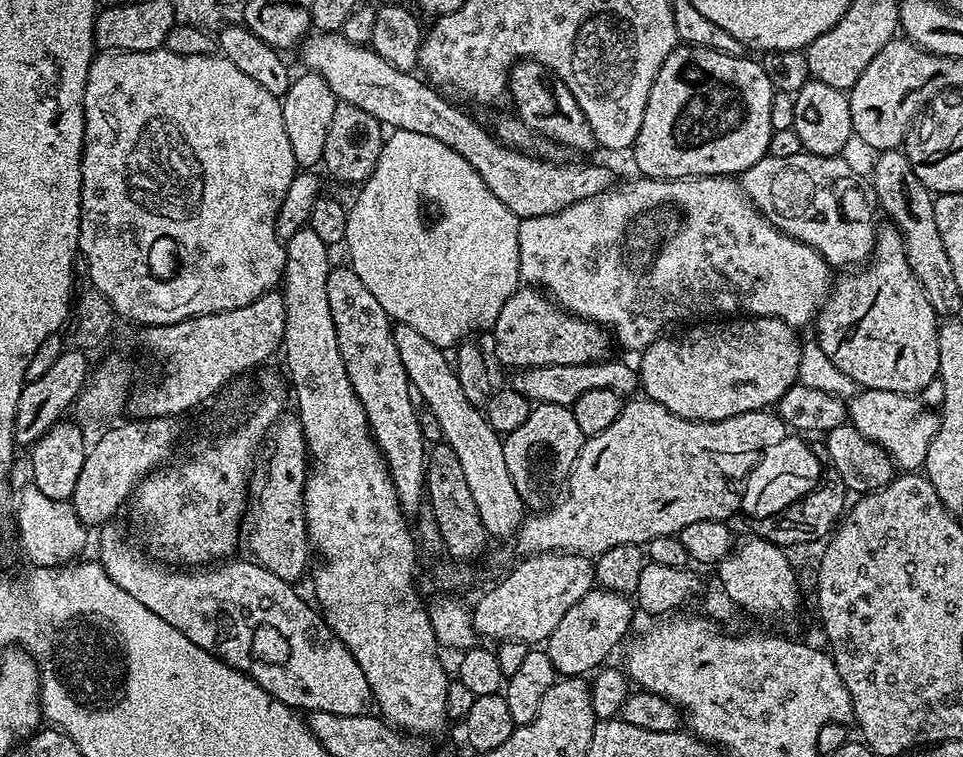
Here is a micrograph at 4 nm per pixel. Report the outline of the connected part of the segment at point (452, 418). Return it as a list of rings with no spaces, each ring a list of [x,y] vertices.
[[[396,324],[392,337],[415,395],[424,399],[429,414],[436,419],[444,435],[441,436],[443,443],[449,444],[458,454],[458,462],[474,497],[474,506],[478,506],[478,514],[482,517],[482,526],[486,526],[489,537],[515,537],[526,519],[526,509],[518,490],[514,490],[514,478],[510,478],[510,470],[506,467],[502,436],[492,428],[485,413],[465,395],[453,361],[445,349],[434,346],[434,342],[422,338],[418,330],[410,330],[410,326],[405,324]]]

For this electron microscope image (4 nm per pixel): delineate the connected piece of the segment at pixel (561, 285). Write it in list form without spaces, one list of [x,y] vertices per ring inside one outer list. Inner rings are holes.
[[[697,176],[691,180],[650,180],[647,178],[635,178],[636,180],[628,180],[625,184],[620,182],[613,183],[612,187],[606,189],[602,194],[594,194],[594,198],[586,198],[582,202],[574,202],[574,206],[566,206],[566,210],[558,210],[554,214],[542,214],[538,218],[526,218],[521,220],[520,229],[518,230],[518,254],[520,255],[520,278],[525,285],[539,286],[547,295],[551,296],[557,304],[566,312],[572,313],[574,316],[581,316],[584,320],[592,320],[596,324],[601,325],[614,333],[614,340],[617,345],[620,344],[624,348],[637,348],[643,350],[651,346],[657,337],[665,330],[667,324],[676,324],[679,320],[692,320],[695,316],[708,316],[704,318],[712,318],[715,312],[721,312],[721,317],[732,318],[737,314],[743,314],[745,317],[769,316],[770,318],[784,320],[790,327],[795,330],[802,329],[803,324],[811,325],[815,321],[816,314],[820,307],[824,305],[825,300],[828,299],[828,293],[832,291],[834,283],[833,269],[827,264],[817,252],[810,246],[806,246],[802,242],[798,242],[794,238],[790,238],[785,232],[777,230],[762,213],[756,209],[749,201],[748,197],[740,191],[740,185],[731,176]]]

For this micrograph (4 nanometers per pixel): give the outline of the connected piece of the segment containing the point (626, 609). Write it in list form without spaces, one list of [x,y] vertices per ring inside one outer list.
[[[594,586],[585,596],[578,598],[578,602],[566,610],[562,622],[554,626],[554,634],[550,634],[546,641],[548,657],[554,662],[557,673],[561,677],[583,677],[599,669],[607,661],[604,659],[620,643],[625,643],[624,635],[632,628],[632,612],[634,613],[633,601],[623,592],[611,592]]]

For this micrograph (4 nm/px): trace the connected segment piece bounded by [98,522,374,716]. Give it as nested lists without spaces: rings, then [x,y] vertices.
[[[116,522],[103,525],[98,535],[98,562],[104,567],[108,577],[118,582],[122,590],[126,590],[126,594],[138,598],[138,602],[142,602],[146,610],[154,610],[158,618],[170,622],[174,630],[186,634],[186,638],[190,638],[194,646],[202,646],[202,650],[217,656],[231,668],[248,673],[251,680],[258,682],[262,690],[278,698],[278,702],[297,710],[308,708],[307,710],[326,710],[330,714],[369,715],[374,701],[370,682],[366,682],[366,674],[362,674],[362,666],[358,666],[354,654],[350,654],[348,647],[336,637],[323,615],[311,603],[308,605],[292,589],[295,587],[289,581],[278,578],[278,574],[270,574],[270,570],[251,558],[229,558],[211,566],[196,566],[191,570],[165,566],[149,558],[143,547],[140,549],[132,544],[124,544],[124,532]]]

